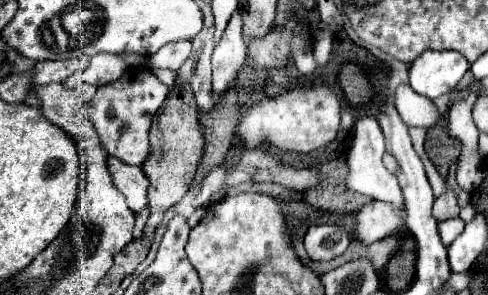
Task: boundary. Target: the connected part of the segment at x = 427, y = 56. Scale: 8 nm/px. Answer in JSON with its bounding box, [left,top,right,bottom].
[410,51,470,99]

